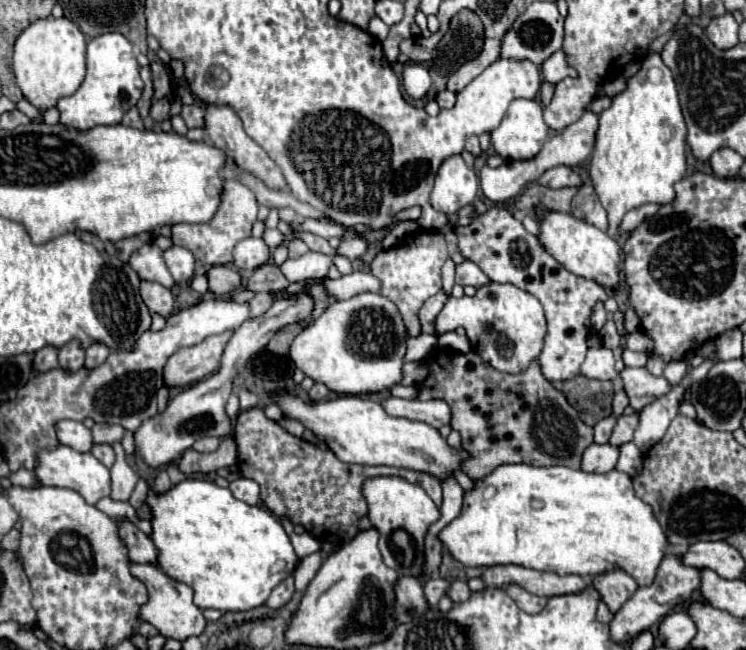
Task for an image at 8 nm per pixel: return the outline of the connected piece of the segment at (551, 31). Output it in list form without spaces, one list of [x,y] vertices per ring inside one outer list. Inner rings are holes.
[[[536,1],[530,3],[520,15],[514,25],[508,29],[504,41],[502,41],[502,57],[506,59],[528,59],[536,63],[538,67],[556,51],[562,49],[562,37],[564,37],[564,19],[558,19],[558,7],[554,1]]]

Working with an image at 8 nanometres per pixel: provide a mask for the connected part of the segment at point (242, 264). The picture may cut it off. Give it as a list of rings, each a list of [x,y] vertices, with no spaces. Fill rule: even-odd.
[[[242,239],[234,247],[234,267],[254,271],[256,267],[270,261],[270,247],[264,243],[264,239]]]

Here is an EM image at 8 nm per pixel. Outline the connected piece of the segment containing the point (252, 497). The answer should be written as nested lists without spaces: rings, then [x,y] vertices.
[[[238,479],[238,481],[232,481],[230,483],[230,491],[234,493],[236,499],[248,503],[248,505],[256,505],[258,503],[258,495],[260,495],[260,487],[256,481],[250,481],[250,479]]]

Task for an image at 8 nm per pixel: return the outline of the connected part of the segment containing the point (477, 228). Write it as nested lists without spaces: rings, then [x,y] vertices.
[[[490,207],[484,215],[478,215],[472,225],[454,229],[460,243],[460,253],[474,261],[494,283],[512,283],[532,293],[546,311],[548,335],[540,353],[542,375],[548,381],[574,379],[580,373],[580,365],[586,357],[586,339],[590,331],[592,309],[598,301],[606,301],[606,291],[584,277],[576,277],[564,269],[544,245],[530,235],[518,219],[512,217],[504,207]]]

